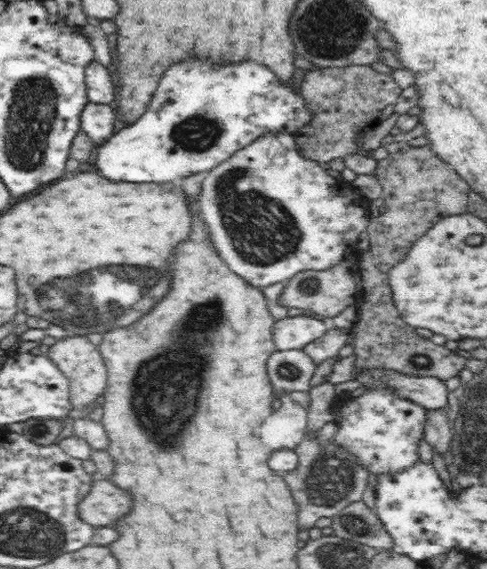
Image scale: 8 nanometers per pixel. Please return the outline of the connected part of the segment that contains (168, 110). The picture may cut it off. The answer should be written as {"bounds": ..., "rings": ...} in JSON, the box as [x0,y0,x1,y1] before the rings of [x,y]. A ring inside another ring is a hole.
{"bounds":[96,54,315,182],"rings":[[[198,54],[186,56],[180,62],[172,62],[160,76],[158,88],[154,90],[152,102],[144,114],[130,124],[122,124],[122,130],[116,132],[110,142],[98,148],[96,164],[102,174],[114,182],[176,182],[192,174],[210,172],[221,162],[228,160],[238,150],[246,148],[258,138],[288,134],[298,136],[314,122],[315,112],[300,92],[297,83],[294,86],[282,82],[268,66],[262,66],[252,60],[242,62],[214,62],[212,58],[202,58]],[[182,132],[192,132],[188,138],[182,138]]]}

